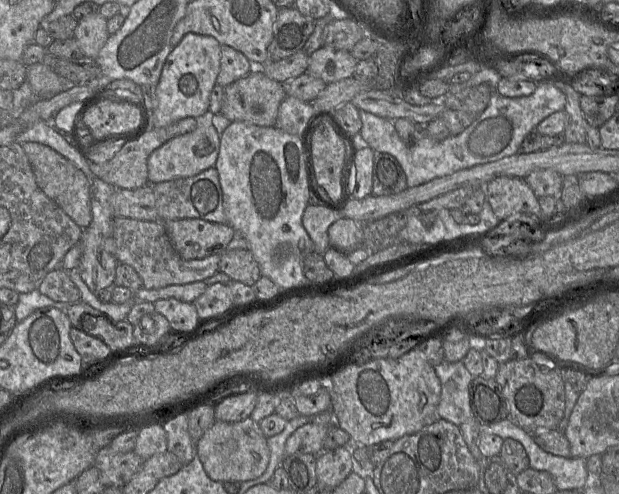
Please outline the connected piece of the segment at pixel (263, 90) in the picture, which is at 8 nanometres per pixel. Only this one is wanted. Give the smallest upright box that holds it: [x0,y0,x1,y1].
[220,62,286,126]

